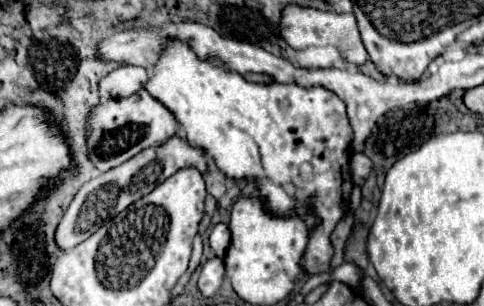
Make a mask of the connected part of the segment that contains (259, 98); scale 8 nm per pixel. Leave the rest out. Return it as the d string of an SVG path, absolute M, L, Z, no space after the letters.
M168 37L166 39L166 45L162 47L160 51L160 57L158 61L150 67L150 73L148 73L148 81L144 83L144 89L154 97L158 99L172 115L174 119L180 123L182 131L186 133L186 139L188 143L196 145L196 147L202 147L214 161L216 165L220 167L222 173L226 173L228 177L232 179L256 179L258 181L258 195L266 199L266 209L270 213L276 213L276 215L294 215L294 213L306 213L308 211L308 205L312 205L312 209L316 211L316 215L322 219L322 223L312 231L312 237L310 237L310 243L308 243L308 249L304 253L304 259L302 259L302 267L304 271L308 273L322 273L322 271L330 271L330 259L334 255L334 249L332 249L332 243L330 243L330 233L332 229L336 227L336 223L346 215L348 211L348 203L350 203L350 189L352 189L352 181L350 181L350 141L352 141L352 127L348 125L348 117L344 113L344 103L340 101L340 97L336 97L336 93L328 93L328 89L300 89L298 85L280 85L280 83L248 83L240 73L236 71L228 71L226 65L222 63L222 59L218 57L206 57L206 59L200 59L194 49L190 47L188 41L180 41L180 39L172 39Z

